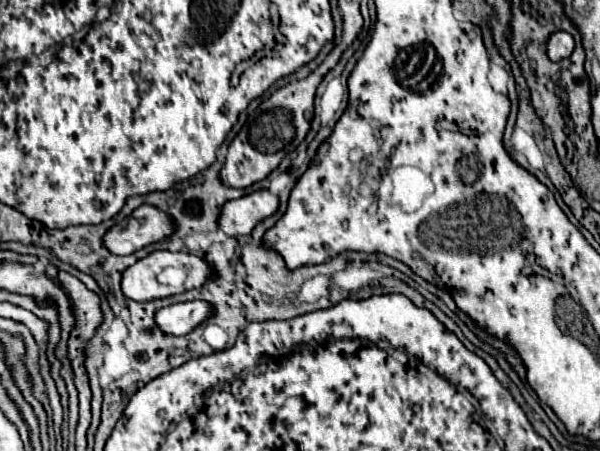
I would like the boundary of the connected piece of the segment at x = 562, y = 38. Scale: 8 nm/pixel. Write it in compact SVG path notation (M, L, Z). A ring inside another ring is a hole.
M564 30L554 32L554 36L550 36L548 46L546 46L550 60L562 60L562 58L570 56L572 50L574 50L574 38L572 38L572 34L568 34Z

